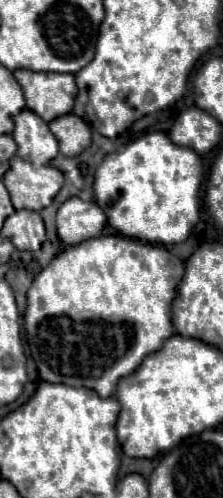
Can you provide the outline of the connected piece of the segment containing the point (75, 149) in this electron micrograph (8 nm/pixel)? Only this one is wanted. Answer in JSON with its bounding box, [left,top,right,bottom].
[48,114,92,156]

